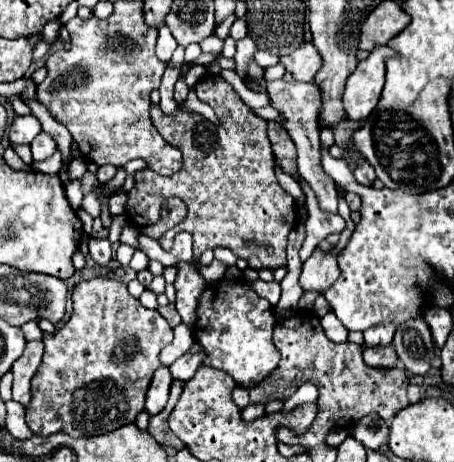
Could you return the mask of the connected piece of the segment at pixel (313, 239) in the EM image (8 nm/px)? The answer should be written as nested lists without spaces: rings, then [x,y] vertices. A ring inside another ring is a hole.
[[[297,176],[297,182],[299,182],[299,186],[305,194],[305,204],[307,204],[307,210],[309,210],[309,218],[305,222],[307,238],[305,238],[305,242],[301,246],[301,252],[299,252],[301,262],[305,262],[315,252],[315,248],[319,246],[321,240],[325,240],[331,232],[341,232],[345,228],[345,220],[339,214],[319,210],[317,196],[313,194],[311,186],[301,176]]]

